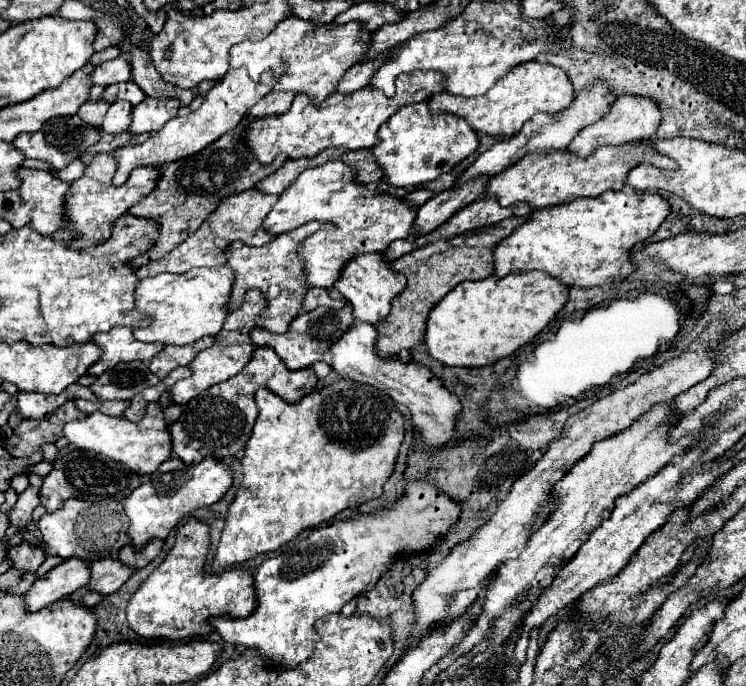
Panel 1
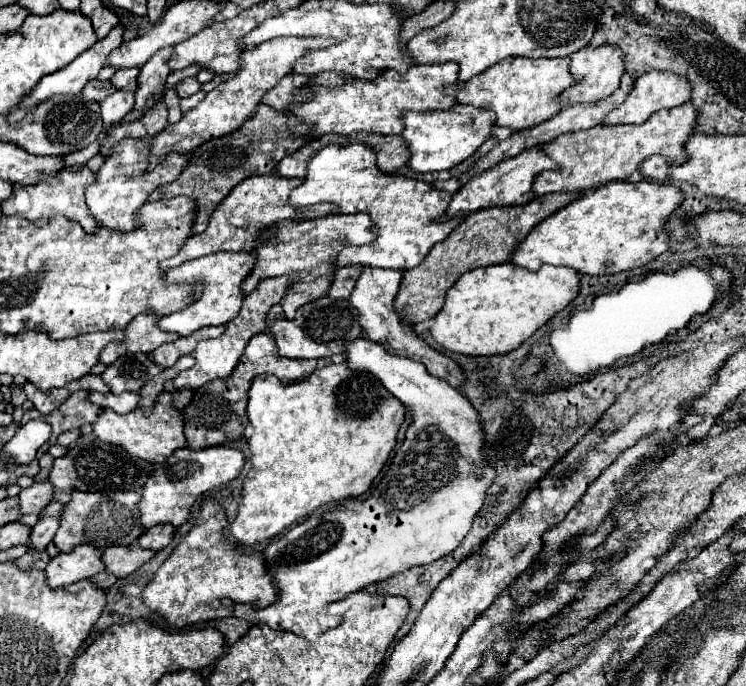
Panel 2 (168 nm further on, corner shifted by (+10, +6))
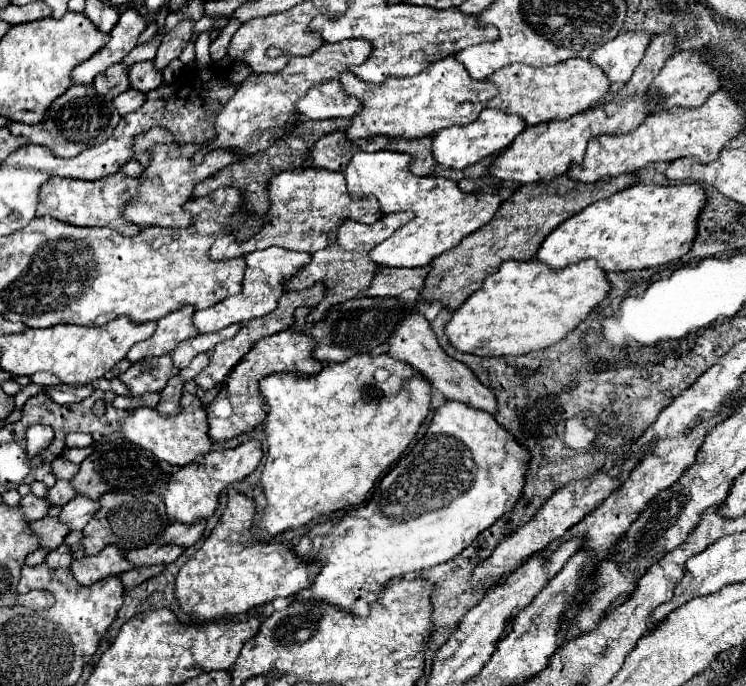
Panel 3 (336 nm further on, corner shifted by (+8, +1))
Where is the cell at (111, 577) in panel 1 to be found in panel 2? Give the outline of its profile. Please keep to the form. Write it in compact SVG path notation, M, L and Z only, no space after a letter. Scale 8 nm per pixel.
M137 544L131 546L111 546L103 552L103 560L109 574L115 574L117 578L125 578L133 574L137 568L141 568L147 560L155 556L153 550L141 548Z

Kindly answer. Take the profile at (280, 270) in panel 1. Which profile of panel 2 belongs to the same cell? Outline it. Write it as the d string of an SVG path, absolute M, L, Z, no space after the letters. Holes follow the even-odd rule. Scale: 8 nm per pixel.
M357 212L357 214L327 214L319 218L303 218L303 220L287 220L277 226L275 236L257 246L253 252L257 254L257 266L243 284L243 294L251 294L257 284L265 278L273 276L289 276L291 278L291 288L281 302L285 316L291 320L303 304L309 304L321 296L325 296L331 288L331 282L335 278L335 260L337 254L341 252L343 246L353 246L353 244L369 244L377 238L377 232L373 230L373 222L367 212ZM343 236L343 242L339 240Z

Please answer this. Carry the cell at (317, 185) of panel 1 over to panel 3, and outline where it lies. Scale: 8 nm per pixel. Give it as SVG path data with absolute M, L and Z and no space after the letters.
M355 151L343 175L353 197L375 197L381 213L413 211L415 219L399 227L389 239L371 249L371 259L385 267L427 267L437 255L459 245L459 241L491 221L501 197L495 193L463 193L455 181L443 177L417 177L409 171L411 155L395 151Z

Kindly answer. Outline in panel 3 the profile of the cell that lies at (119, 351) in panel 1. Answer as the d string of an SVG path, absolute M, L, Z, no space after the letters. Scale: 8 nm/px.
M181 307L177 311L167 313L165 317L161 317L157 321L157 329L155 333L145 339L139 341L131 347L131 351L127 353L127 359L131 363L143 359L143 357L153 357L153 355L165 355L169 353L177 343L191 339L197 335L195 327L191 327L191 315L195 313L193 307Z

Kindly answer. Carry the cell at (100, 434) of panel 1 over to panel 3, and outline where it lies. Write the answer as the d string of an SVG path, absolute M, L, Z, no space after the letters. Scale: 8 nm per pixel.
M197 395L181 397L181 411L171 417L161 417L155 409L139 407L127 419L119 421L119 435L155 455L159 461L167 461L169 465L191 465L203 463L203 455L211 451L211 441L207 437L207 413L199 403Z

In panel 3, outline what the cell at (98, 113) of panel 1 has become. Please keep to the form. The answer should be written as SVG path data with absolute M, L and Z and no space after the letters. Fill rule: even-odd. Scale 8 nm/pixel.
M121 63L109 67L105 73L97 75L93 81L95 91L99 91L99 95L103 95L103 99L115 99L119 93L129 89L129 79L127 79L129 69L123 67ZM117 73L117 75L113 75Z

